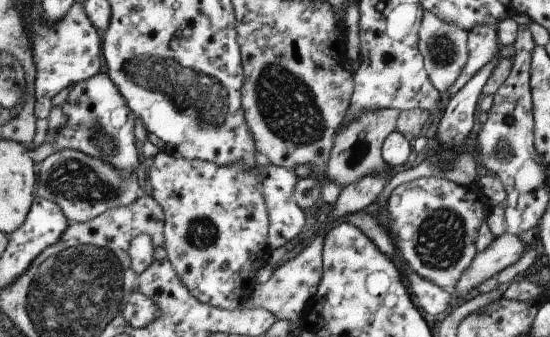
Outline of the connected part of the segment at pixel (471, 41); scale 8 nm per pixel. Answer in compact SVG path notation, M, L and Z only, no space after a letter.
M484 23L484 25L476 25L470 31L467 31L466 49L468 49L468 59L466 59L462 71L458 73L458 77L452 83L452 87L447 91L450 96L464 87L464 83L480 67L484 67L492 57L498 57L501 53L498 37L496 37L496 24Z

